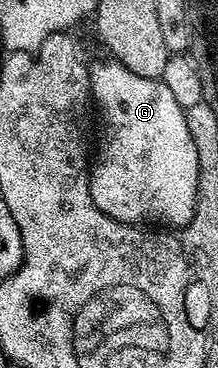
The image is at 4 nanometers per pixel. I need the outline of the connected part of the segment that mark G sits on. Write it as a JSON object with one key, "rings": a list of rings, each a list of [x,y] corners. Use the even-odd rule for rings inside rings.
{"rings":[[[108,60],[109,62],[93,62],[89,67],[89,88],[91,91],[92,101],[101,109],[101,114],[105,117],[105,147],[101,150],[101,155],[96,155],[95,161],[91,166],[89,176],[89,191],[91,192],[91,200],[95,200],[95,204],[104,214],[111,216],[120,222],[128,222],[130,224],[156,224],[161,228],[184,228],[189,225],[193,219],[193,213],[197,210],[197,177],[199,176],[199,160],[197,159],[196,140],[192,136],[191,122],[185,119],[187,114],[186,107],[179,104],[179,100],[175,100],[175,95],[171,93],[171,88],[167,88],[167,84],[161,78],[148,78],[147,76],[137,76],[135,72],[128,70],[122,62],[116,60]]]}

